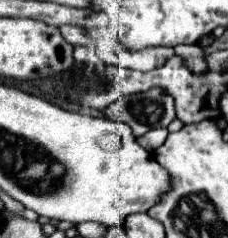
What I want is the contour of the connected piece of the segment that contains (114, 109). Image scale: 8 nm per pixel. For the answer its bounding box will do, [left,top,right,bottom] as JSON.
[103,89,175,137]

